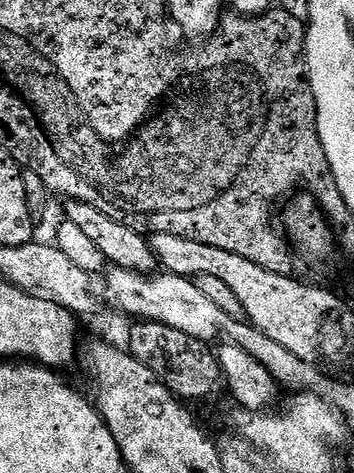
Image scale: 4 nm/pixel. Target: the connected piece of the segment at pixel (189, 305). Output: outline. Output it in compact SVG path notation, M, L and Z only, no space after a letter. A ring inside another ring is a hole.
M116 267L110 268L104 277L105 297L110 301L109 305L121 315L130 313L131 316L137 317L133 319L158 321L161 325L171 327L175 331L183 331L191 335L198 343L205 341L203 317L212 316L217 307L207 295L199 291L193 279L164 271L156 275L146 275L134 269Z

